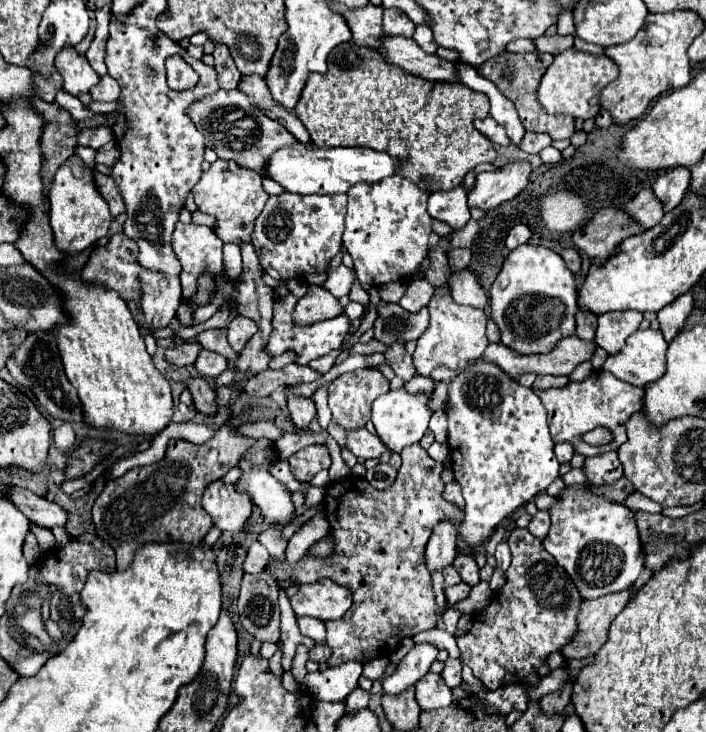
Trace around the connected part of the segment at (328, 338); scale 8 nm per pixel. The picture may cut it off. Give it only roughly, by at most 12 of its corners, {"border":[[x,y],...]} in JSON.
{"border":[[295,296],[275,302],[273,356],[291,350],[297,364],[329,354],[343,344],[351,320],[345,312],[297,326]]}

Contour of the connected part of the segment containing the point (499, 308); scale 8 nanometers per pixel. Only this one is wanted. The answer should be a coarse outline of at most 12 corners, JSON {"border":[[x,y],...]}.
{"border":[[549,248],[511,250],[489,296],[501,342],[575,334],[577,280]]}

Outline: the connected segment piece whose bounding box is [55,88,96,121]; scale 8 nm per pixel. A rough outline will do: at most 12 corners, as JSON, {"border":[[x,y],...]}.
{"border":[[59,88],[55,102],[69,113],[75,121],[94,118],[94,112],[81,104],[79,98],[69,96]]}

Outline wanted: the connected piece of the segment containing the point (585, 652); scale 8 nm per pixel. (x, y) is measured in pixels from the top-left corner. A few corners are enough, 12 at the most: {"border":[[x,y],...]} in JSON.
{"border":[[631,592],[583,600],[561,656],[593,656]]}

